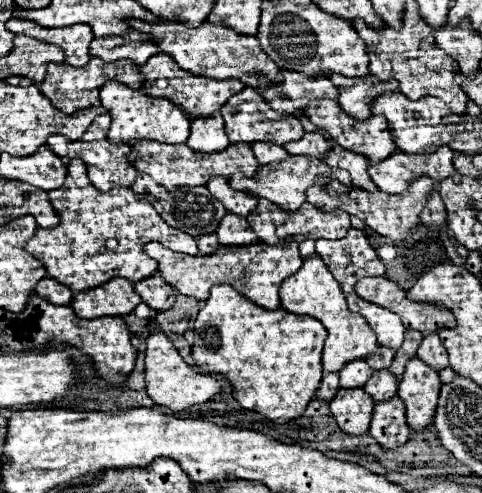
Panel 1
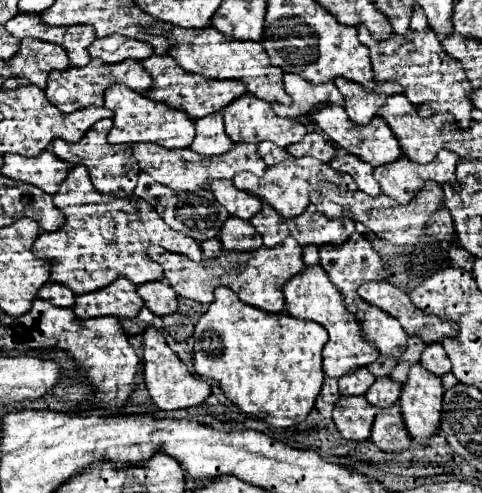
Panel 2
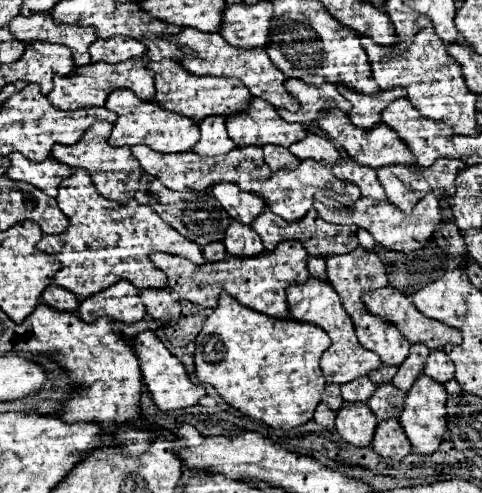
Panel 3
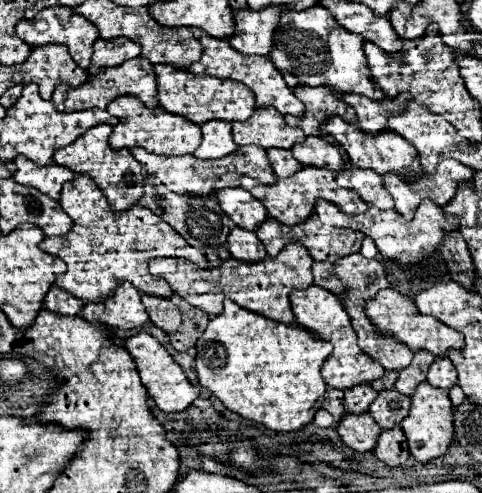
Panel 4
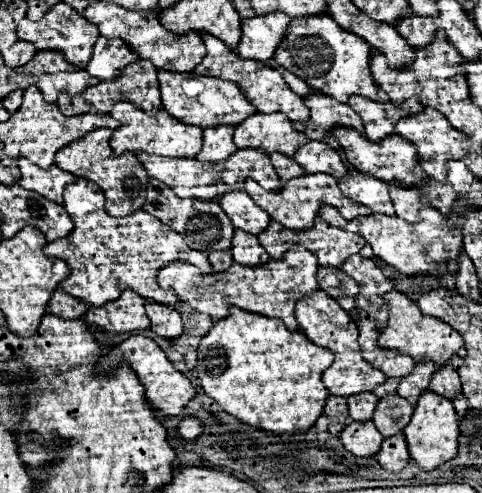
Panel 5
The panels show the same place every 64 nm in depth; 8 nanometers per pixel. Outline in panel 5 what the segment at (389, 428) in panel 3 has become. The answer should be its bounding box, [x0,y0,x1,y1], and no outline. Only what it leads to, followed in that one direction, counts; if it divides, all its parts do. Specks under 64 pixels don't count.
[376,432,410,472]

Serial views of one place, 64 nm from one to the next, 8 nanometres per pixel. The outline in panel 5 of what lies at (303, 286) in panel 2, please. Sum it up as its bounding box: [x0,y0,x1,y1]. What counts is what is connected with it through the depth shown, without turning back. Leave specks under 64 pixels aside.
[296,290,386,396]

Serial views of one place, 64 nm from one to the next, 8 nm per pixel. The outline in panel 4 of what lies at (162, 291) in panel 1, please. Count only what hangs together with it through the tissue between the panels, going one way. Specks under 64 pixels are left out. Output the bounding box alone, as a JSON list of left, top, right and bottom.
[142,296,180,332]

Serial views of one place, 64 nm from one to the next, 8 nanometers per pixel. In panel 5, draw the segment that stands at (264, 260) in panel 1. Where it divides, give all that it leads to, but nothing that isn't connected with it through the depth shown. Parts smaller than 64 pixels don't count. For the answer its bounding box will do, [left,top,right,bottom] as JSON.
[158,246,318,330]

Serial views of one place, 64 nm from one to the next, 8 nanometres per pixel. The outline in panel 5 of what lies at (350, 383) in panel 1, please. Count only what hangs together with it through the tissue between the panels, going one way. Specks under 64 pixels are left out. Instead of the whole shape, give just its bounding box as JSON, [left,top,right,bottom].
[348,392,376,420]

